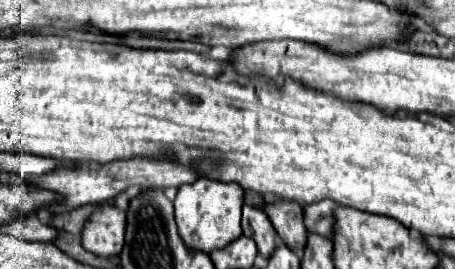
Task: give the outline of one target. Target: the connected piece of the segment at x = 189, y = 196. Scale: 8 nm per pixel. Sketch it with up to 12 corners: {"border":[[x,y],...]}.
{"border":[[199,177],[181,185],[175,221],[187,249],[241,237],[243,189]]}

